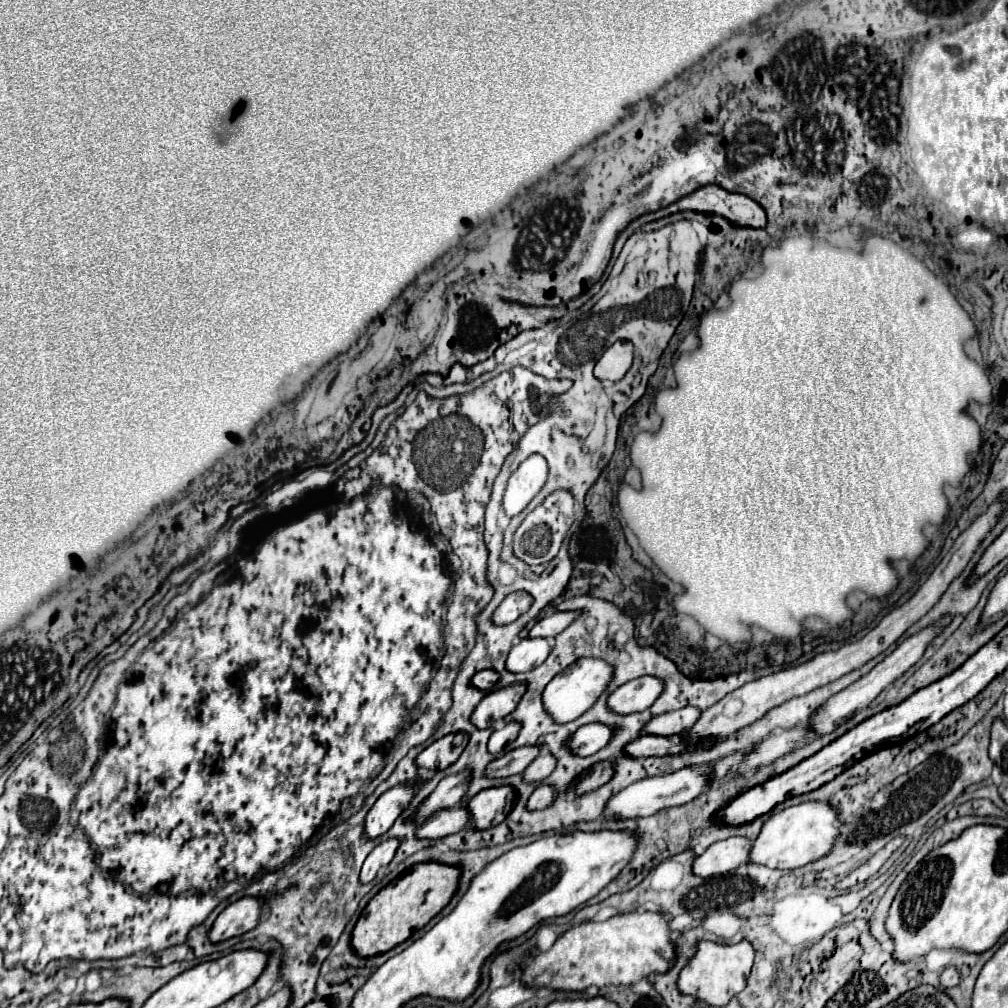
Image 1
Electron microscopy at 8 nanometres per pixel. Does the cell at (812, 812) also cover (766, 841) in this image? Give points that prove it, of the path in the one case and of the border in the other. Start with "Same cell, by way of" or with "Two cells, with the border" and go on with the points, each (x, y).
Same cell, by way of (778, 842)

